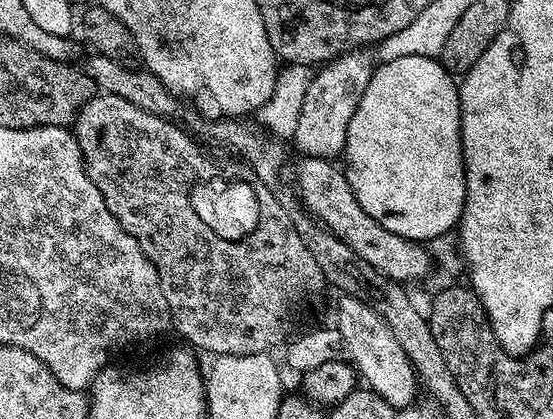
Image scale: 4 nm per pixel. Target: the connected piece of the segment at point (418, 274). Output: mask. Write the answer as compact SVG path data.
M298 157L297 167L292 167L291 182L297 191L301 205L326 226L343 244L349 245L371 268L383 272L391 280L402 284L417 282L420 278L428 279L434 267L428 249L420 242L412 242L403 236L395 236L395 232L387 232L379 220L371 220L367 212L355 200L355 192L351 192L351 184L347 184L344 169L336 161L328 158Z

